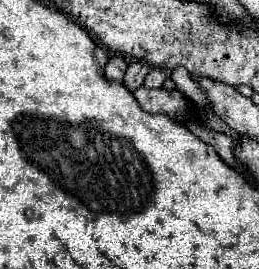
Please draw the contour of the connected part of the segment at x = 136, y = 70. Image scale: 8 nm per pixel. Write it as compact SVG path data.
M134 61L134 63L130 63L130 67L128 67L128 71L126 71L126 77L124 77L124 85L126 85L130 91L138 89L138 87L142 85L142 81L144 81L144 77L146 77L148 71L150 71L150 65L144 63L144 61Z

